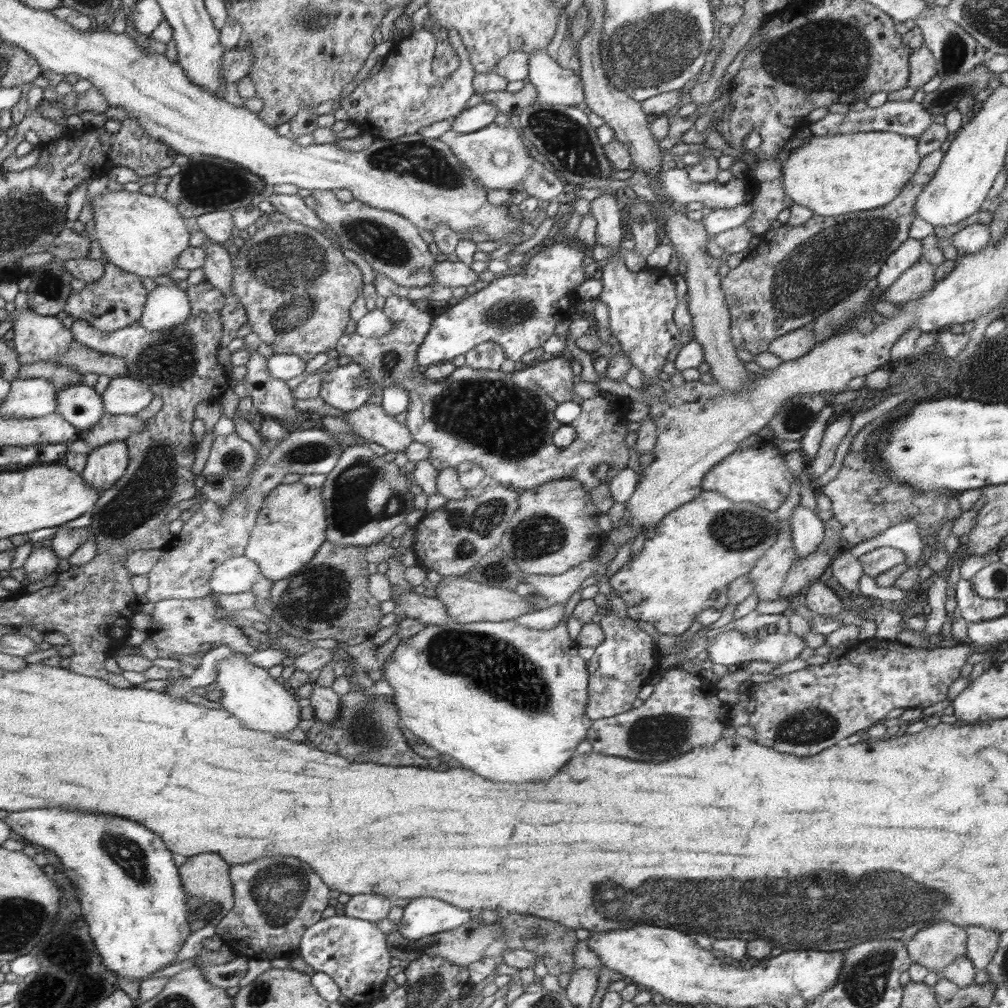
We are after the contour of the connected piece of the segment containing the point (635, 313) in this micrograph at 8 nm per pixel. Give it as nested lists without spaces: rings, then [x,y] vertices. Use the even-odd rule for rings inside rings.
[[[615,251],[609,257],[616,254],[621,259],[615,259],[598,270],[597,277],[603,283],[599,298],[608,306],[611,334],[618,340],[621,350],[644,376],[655,377],[662,372],[670,350],[682,340],[682,333],[672,318],[678,304],[673,271],[647,266],[636,274],[626,267],[620,252]]]

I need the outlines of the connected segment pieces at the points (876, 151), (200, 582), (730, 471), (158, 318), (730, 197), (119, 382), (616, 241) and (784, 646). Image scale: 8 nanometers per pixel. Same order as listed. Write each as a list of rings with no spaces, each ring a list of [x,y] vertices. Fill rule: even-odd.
[[[856,132],[850,134],[834,134],[828,136],[812,136],[812,139],[806,140],[804,144],[800,144],[799,148],[792,150],[789,159],[784,167],[782,166],[782,182],[786,194],[800,206],[810,208],[815,216],[836,217],[848,213],[860,213],[867,210],[877,209],[878,207],[886,206],[897,197],[901,190],[904,189],[913,178],[913,174],[921,167],[921,158],[918,156],[918,139],[908,136],[901,136],[892,132]]]
[[[308,428],[289,433],[288,436],[271,446],[271,453],[266,460],[260,459],[256,469],[238,480],[237,484],[248,485],[238,495],[232,494],[232,499],[226,509],[219,508],[214,501],[200,503],[200,508],[190,519],[184,522],[180,533],[169,545],[162,549],[158,563],[148,573],[150,585],[144,595],[148,603],[162,600],[192,600],[205,598],[213,594],[209,580],[216,567],[229,559],[242,556],[250,540],[251,530],[263,505],[263,498],[269,492],[282,484],[286,474],[328,474],[334,470],[343,448],[326,429]]]
[[[764,443],[764,448],[746,447],[729,454],[724,461],[710,469],[703,480],[703,490],[716,490],[724,494],[732,502],[750,502],[775,512],[780,504],[788,498],[790,484],[794,474],[786,468],[784,456],[772,448],[772,444]]]
[[[158,285],[149,292],[139,323],[156,332],[182,324],[191,313],[187,292],[178,286]]]
[[[664,165],[659,173],[661,190],[678,204],[702,202],[707,209],[734,208],[748,200],[744,178],[732,177],[726,183],[698,183],[688,170]]]
[[[122,376],[112,379],[101,397],[106,413],[136,415],[152,402],[155,394],[145,382]]]
[[[602,193],[595,196],[591,200],[591,212],[596,220],[596,243],[614,248],[620,245],[622,235],[628,232],[623,211],[614,195]]]
[[[769,628],[769,632],[766,638],[762,640],[752,640],[752,638],[744,638],[742,632],[738,630],[730,630],[714,636],[714,638],[708,638],[708,652],[707,661],[713,662],[713,664],[724,664],[724,666],[732,666],[732,664],[739,664],[745,660],[749,661],[762,661],[771,662],[775,666],[794,660],[796,657],[807,648],[806,641],[796,634],[788,632],[786,634],[780,633],[774,629]]]

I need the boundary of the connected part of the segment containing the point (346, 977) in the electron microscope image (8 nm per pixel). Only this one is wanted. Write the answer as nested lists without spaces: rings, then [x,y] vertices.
[[[334,915],[307,929],[299,946],[299,957],[315,972],[325,972],[331,976],[348,1000],[360,1005],[370,1004],[371,1000],[378,998],[376,990],[382,990],[391,967],[386,936],[376,923]]]

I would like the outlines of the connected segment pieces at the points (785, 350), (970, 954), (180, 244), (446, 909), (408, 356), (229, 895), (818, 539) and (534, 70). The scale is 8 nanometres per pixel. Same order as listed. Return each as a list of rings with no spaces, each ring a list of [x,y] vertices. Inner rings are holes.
[[[810,326],[793,330],[784,336],[778,337],[770,344],[768,352],[780,359],[780,363],[796,360],[817,345],[816,336]]]
[[[964,926],[967,932],[967,957],[973,962],[977,970],[984,970],[998,950],[999,932],[988,930],[982,926]]]
[[[102,191],[93,199],[94,215],[90,229],[93,240],[97,241],[103,250],[104,260],[121,267],[122,270],[130,271],[139,277],[158,278],[166,276],[177,267],[178,257],[190,247],[190,237],[193,233],[189,221],[184,218],[175,203],[155,195],[146,195],[139,192],[125,191]]]
[[[414,898],[404,907],[397,931],[404,938],[420,940],[436,933],[457,929],[470,921],[473,913],[452,906],[442,899]]]
[[[395,294],[394,296],[388,297],[386,299],[383,311],[386,313],[386,316],[390,317],[390,320],[393,320],[395,326],[386,336],[379,336],[378,338],[368,338],[366,336],[362,336],[358,333],[348,334],[346,333],[344,336],[340,338],[340,344],[335,346],[336,352],[340,355],[350,356],[352,360],[354,360],[355,364],[362,366],[364,370],[363,376],[365,379],[362,381],[367,381],[368,387],[370,390],[375,388],[380,388],[380,390],[384,389],[388,386],[403,386],[406,390],[409,390],[410,406],[406,409],[407,419],[405,421],[405,425],[409,427],[409,429],[413,433],[414,440],[421,442],[422,444],[426,444],[428,448],[430,448],[430,454],[428,460],[432,463],[432,466],[435,466],[439,471],[444,470],[445,468],[454,468],[458,466],[462,462],[475,462],[479,464],[484,470],[486,475],[491,475],[494,478],[494,482],[498,482],[502,486],[511,487],[514,489],[522,488],[524,490],[536,489],[537,486],[545,485],[550,481],[557,481],[560,478],[569,477],[572,479],[578,479],[578,482],[583,483],[583,485],[592,492],[593,489],[597,489],[600,485],[606,485],[611,478],[617,477],[618,474],[622,472],[627,467],[628,464],[628,453],[629,450],[634,450],[634,445],[630,446],[630,442],[626,442],[626,438],[630,438],[630,421],[626,419],[626,413],[628,412],[629,406],[632,402],[628,397],[621,397],[620,395],[612,394],[611,392],[600,390],[600,392],[594,396],[594,398],[582,398],[581,395],[577,394],[576,391],[576,383],[573,376],[573,370],[571,366],[570,360],[560,356],[553,357],[550,360],[541,361],[536,366],[530,366],[530,368],[524,368],[524,370],[510,372],[502,372],[502,370],[474,370],[473,367],[470,366],[462,366],[458,367],[450,377],[447,379],[442,379],[441,381],[435,381],[432,379],[426,378],[423,372],[418,372],[418,364],[417,364],[417,352],[421,348],[421,345],[424,343],[425,337],[428,336],[430,330],[430,326],[433,326],[432,316],[428,314],[428,312],[424,312],[422,308],[418,308],[418,306],[414,306],[412,301],[409,298],[402,298]],[[563,402],[577,402],[580,405],[581,413],[578,415],[578,418],[574,422],[571,422],[569,425],[574,426],[576,429],[576,438],[573,442],[567,447],[558,447],[554,445],[552,442],[552,435],[560,426],[562,426],[562,422],[556,420],[554,418],[554,409],[559,404]],[[600,464],[608,464],[610,466],[610,470],[608,471],[608,475],[604,479],[598,479],[595,477],[594,469],[598,468]]]
[[[212,853],[187,857],[181,865],[180,875],[188,894],[189,923],[194,931],[208,924],[217,925],[236,904],[233,881],[229,874],[231,868],[232,865],[224,862],[221,856]]]
[[[797,505],[791,515],[791,538],[799,559],[810,557],[825,537],[825,521],[812,510]]]
[[[540,49],[529,54],[530,84],[536,88],[534,104],[556,104],[576,107],[585,102],[581,79],[572,69],[563,68]]]

